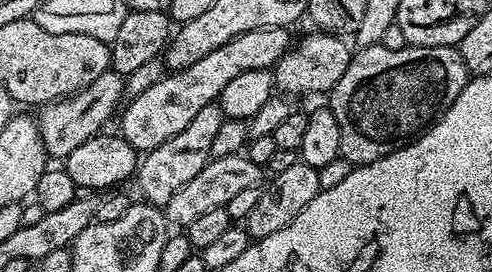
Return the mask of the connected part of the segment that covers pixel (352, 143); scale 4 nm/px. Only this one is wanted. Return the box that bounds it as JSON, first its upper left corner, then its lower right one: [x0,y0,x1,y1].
[328,46,468,167]

